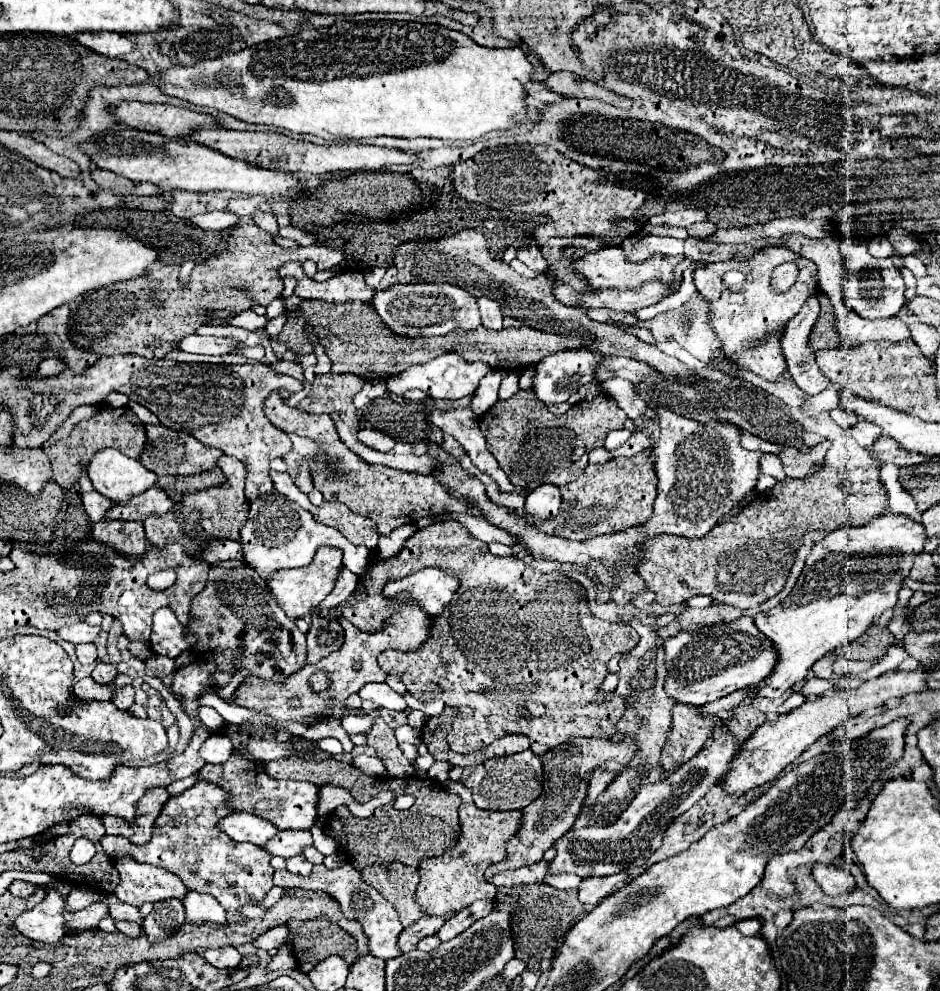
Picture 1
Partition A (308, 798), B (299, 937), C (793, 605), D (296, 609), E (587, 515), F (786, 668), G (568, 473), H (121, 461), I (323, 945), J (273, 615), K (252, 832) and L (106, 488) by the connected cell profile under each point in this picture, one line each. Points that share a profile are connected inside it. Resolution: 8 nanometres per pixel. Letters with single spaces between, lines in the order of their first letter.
A
B I
C F
D
E
G
H L
J
K

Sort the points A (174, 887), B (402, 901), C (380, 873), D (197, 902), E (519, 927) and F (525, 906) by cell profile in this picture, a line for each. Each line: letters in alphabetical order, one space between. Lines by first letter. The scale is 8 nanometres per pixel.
A
B C
D
E F

